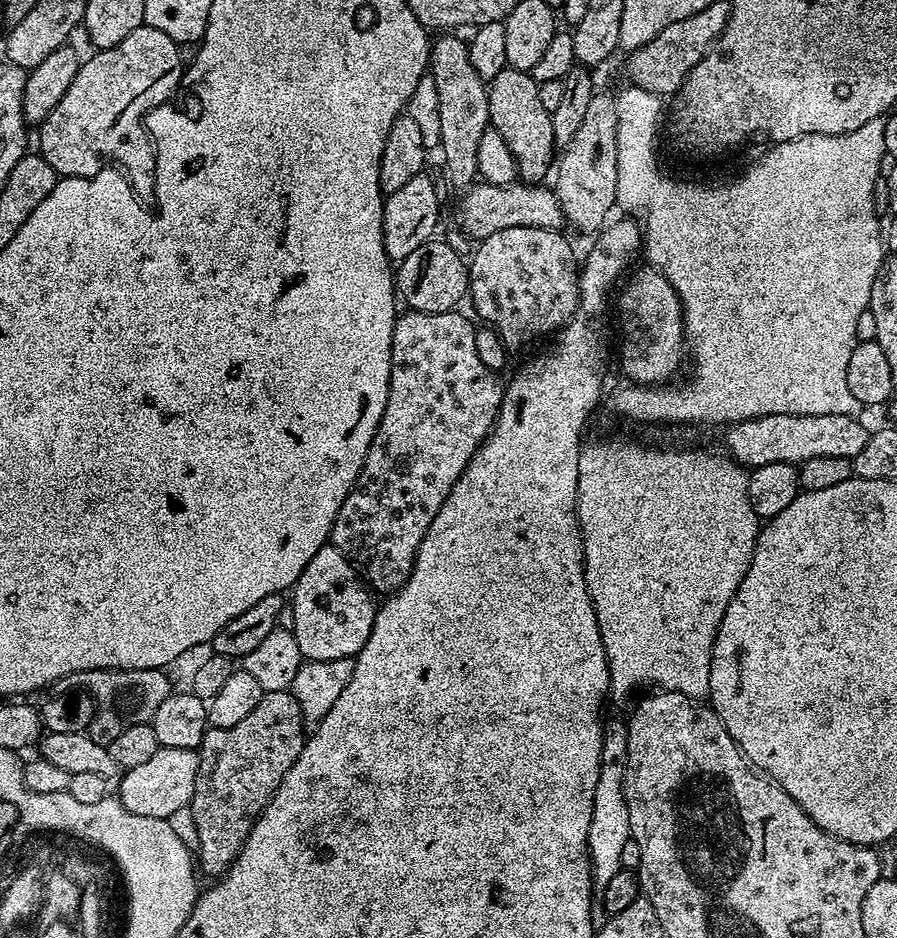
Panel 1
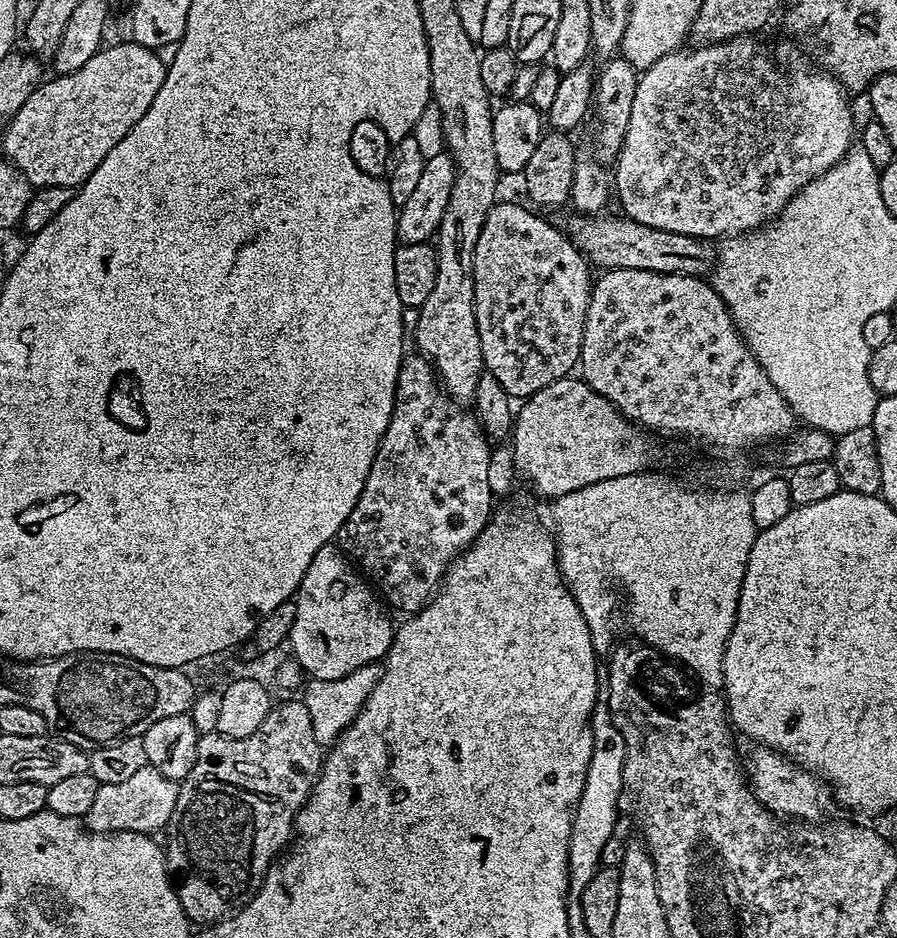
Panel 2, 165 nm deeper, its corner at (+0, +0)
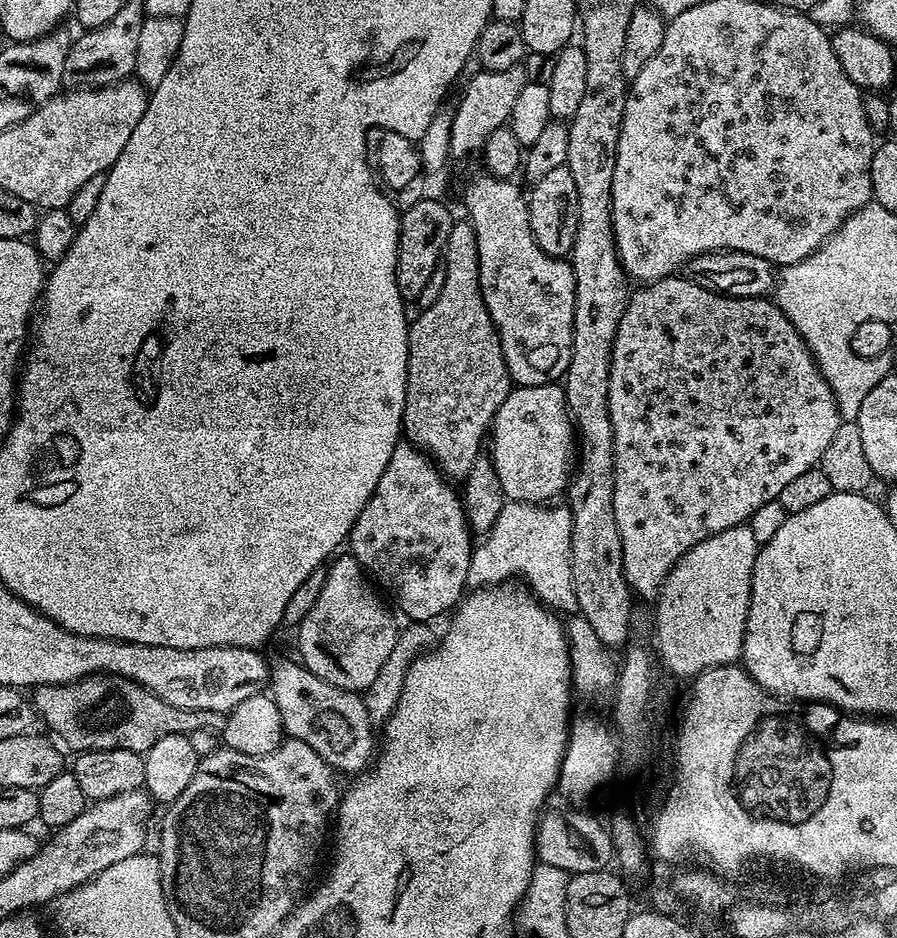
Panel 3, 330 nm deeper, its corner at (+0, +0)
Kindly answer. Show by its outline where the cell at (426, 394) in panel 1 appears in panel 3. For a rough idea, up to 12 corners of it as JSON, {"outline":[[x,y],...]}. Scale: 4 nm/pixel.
{"outline":[[396,445],[351,555],[412,622],[451,613],[474,549],[461,493]]}

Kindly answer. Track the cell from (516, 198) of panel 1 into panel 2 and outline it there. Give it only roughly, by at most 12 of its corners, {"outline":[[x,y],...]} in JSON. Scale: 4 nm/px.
{"outline":[[584,214],[566,227],[597,269],[707,277],[707,239]]}

